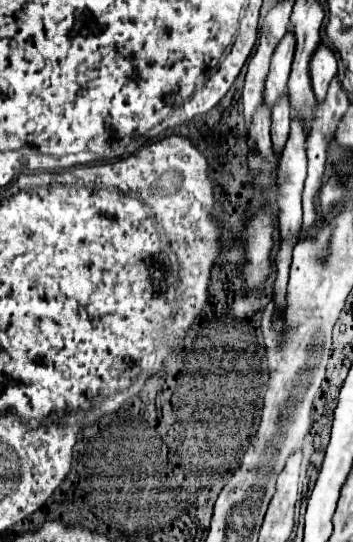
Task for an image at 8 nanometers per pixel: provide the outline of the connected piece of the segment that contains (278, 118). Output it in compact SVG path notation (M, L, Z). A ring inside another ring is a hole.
M288 95L280 97L276 109L272 109L272 145L276 153L284 151L290 133L290 109L288 109Z

